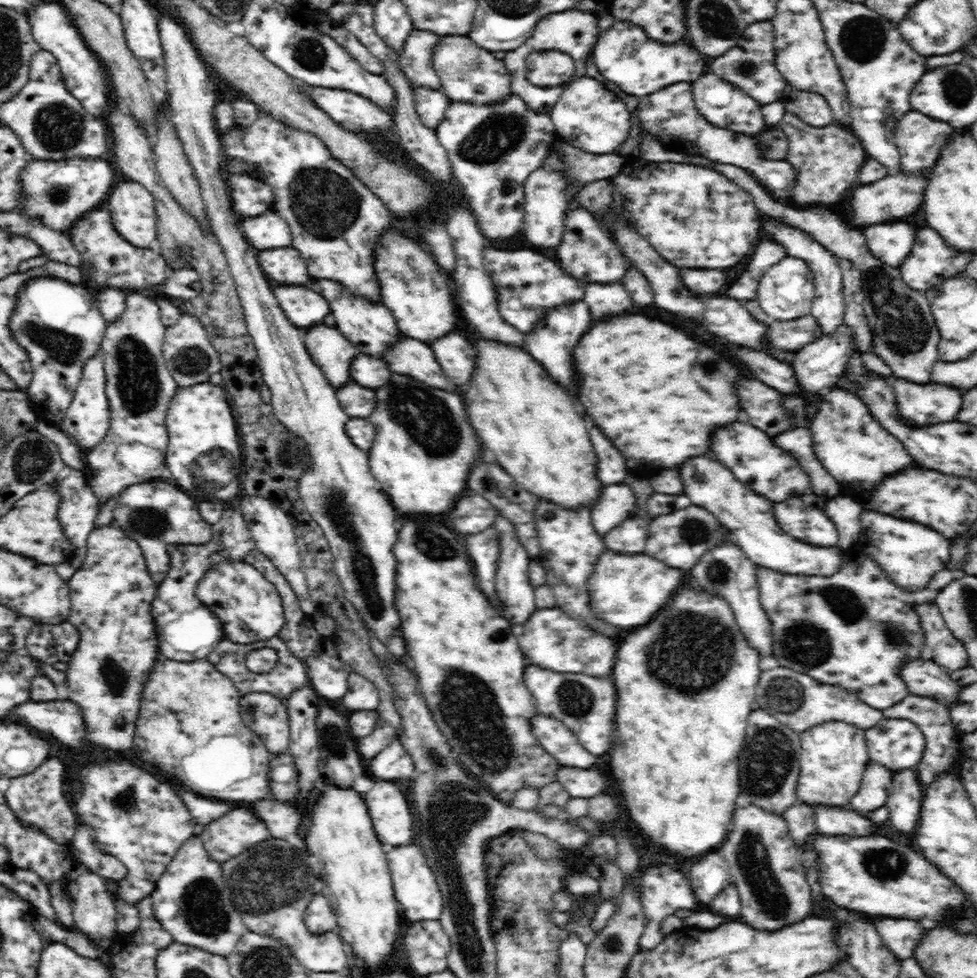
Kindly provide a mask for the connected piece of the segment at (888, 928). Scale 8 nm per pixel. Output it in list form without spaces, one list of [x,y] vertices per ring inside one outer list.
[[[882,918],[874,922],[878,926],[878,934],[900,960],[910,958],[910,950],[914,950],[914,942],[918,942],[918,934],[922,934],[924,926],[916,920],[898,920],[898,918]]]

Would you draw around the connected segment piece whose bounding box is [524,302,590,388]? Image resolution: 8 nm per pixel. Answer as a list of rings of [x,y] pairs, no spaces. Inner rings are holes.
[[[576,302],[576,304],[570,306],[560,306],[549,311],[550,318],[545,318],[532,332],[524,335],[526,350],[548,370],[548,374],[556,382],[564,384],[566,388],[574,388],[576,374],[570,368],[570,358],[572,358],[572,350],[574,350],[576,342],[590,328],[590,310],[586,310],[584,302]],[[544,322],[546,322],[546,326],[544,326]]]

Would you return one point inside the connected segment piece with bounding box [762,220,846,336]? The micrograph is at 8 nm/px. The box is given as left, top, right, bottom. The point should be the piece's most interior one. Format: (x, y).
(828, 307)

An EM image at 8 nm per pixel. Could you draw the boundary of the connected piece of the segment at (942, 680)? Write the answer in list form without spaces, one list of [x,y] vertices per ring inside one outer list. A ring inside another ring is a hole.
[[[929,657],[908,658],[899,666],[897,672],[898,676],[904,678],[908,693],[936,700],[940,698],[944,705],[955,699],[961,687],[956,684],[950,672]]]

